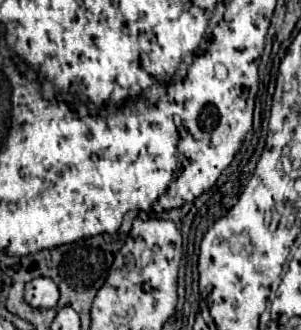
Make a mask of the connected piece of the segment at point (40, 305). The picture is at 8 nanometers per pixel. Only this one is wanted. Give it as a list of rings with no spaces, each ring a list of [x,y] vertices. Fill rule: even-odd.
[[[38,277],[26,285],[24,297],[36,309],[50,309],[50,307],[56,307],[60,291],[52,279]]]

